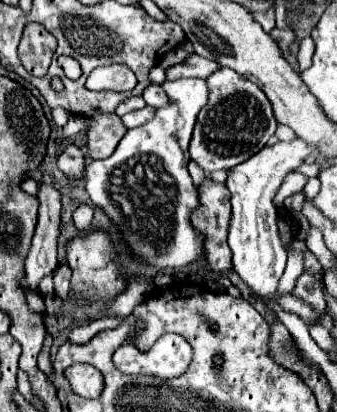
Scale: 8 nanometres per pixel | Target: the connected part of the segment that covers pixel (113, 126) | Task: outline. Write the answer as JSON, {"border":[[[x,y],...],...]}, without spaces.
{"border":[[[94,114],[88,124],[88,156],[94,160],[112,156],[122,136],[128,132],[118,114]]]}

